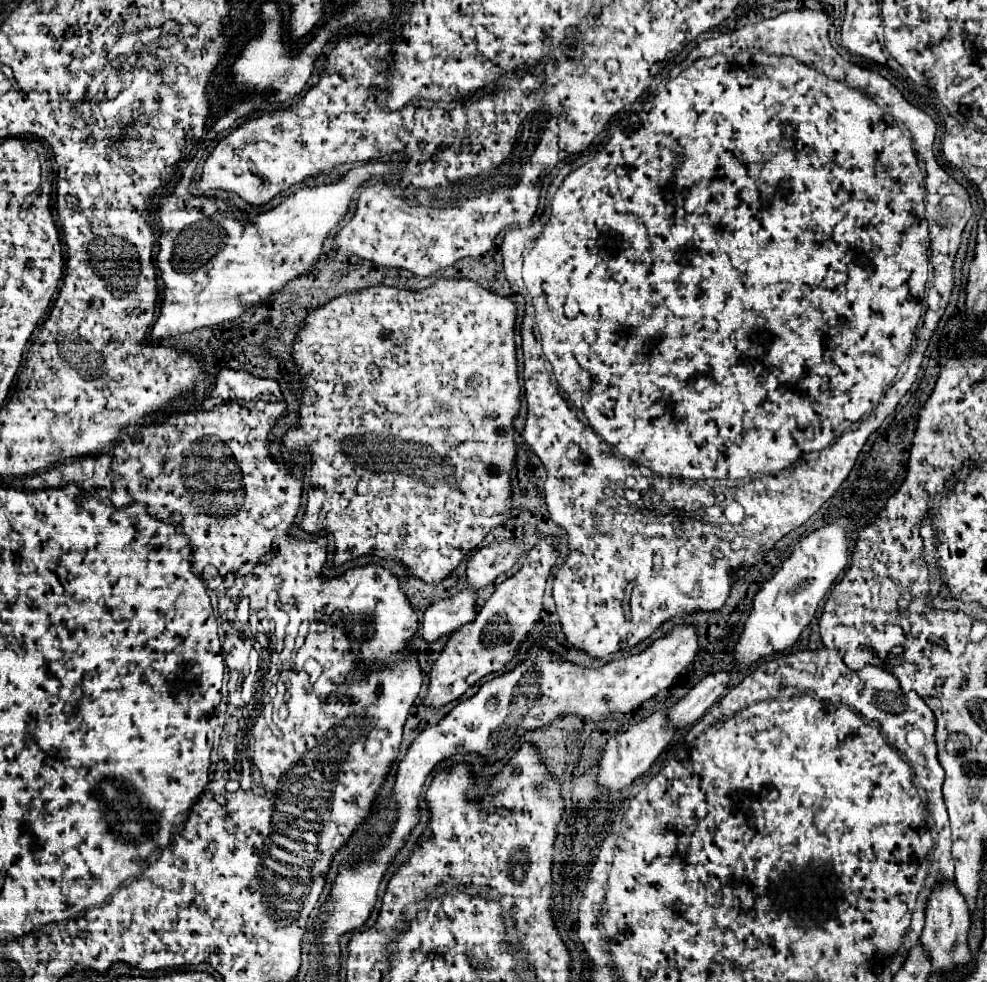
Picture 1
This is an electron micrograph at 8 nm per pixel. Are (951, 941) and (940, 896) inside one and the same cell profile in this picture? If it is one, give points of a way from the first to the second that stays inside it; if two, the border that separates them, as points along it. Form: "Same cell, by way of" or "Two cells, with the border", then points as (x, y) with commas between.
Same cell, by way of (946, 931), (944, 903)

